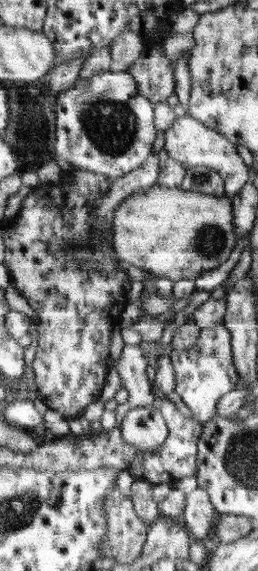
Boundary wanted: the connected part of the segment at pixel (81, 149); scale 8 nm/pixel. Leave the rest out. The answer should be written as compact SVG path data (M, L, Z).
M113 69L92 78L79 79L70 90L61 92L57 102L55 147L72 166L116 178L140 168L152 154L158 136L154 125L154 103L141 93L137 78L130 71Z

